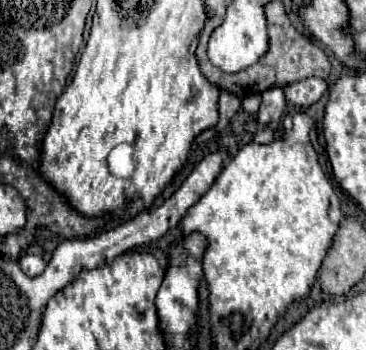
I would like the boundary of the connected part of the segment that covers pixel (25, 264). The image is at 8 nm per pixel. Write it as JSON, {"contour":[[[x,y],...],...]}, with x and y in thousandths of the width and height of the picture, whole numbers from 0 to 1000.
{"contour":[[[66,726],[55,737],[55,766],[71,789],[109,789],[126,766],[126,749],[109,737],[109,731],[93,731],[93,726]]]}

